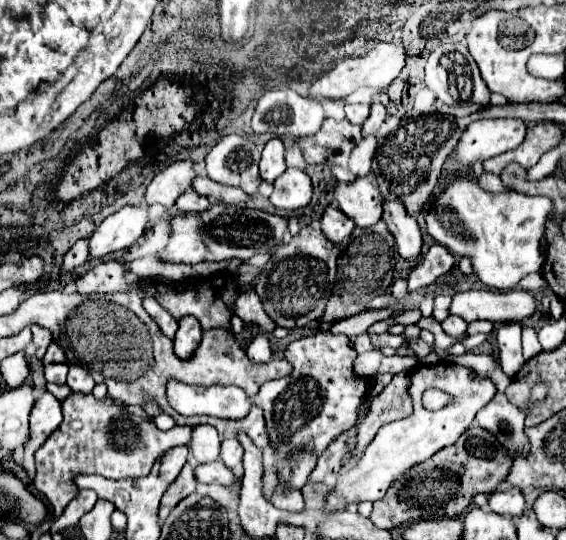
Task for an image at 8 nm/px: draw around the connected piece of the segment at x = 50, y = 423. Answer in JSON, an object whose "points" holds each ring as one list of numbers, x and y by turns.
{"points":[[44,392,36,402,30,412,30,432,32,432,32,442,26,444,24,448,24,470,30,480,36,476,36,466,34,466,34,452,44,444,46,436,54,432,62,422,62,412,60,412,60,402,50,394]]}

